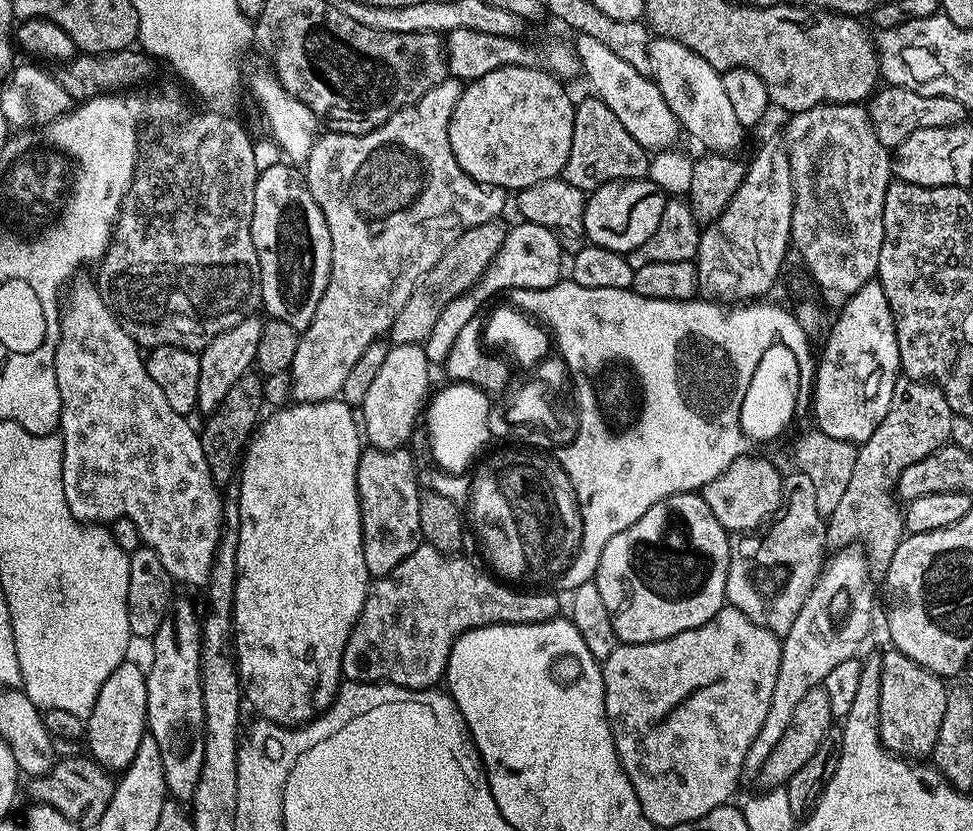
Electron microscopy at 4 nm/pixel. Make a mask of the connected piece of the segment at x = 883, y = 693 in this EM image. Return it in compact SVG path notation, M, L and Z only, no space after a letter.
M888 650L878 660L880 666L880 740L889 752L905 758L928 758L938 742L938 729L946 711L950 688L941 677L924 668L914 658Z

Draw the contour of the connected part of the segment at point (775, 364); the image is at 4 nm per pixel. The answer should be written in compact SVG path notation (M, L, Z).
M777 340L762 354L742 402L740 425L745 436L754 442L778 437L789 426L796 412L802 370L797 354L784 343Z

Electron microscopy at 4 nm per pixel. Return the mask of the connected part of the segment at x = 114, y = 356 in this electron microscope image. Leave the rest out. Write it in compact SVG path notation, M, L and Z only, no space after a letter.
M77 279L67 289L66 299L62 304L60 337L54 358L54 374L58 378L58 394L60 395L58 435L62 442L62 490L66 490L66 502L70 506L70 514L74 514L74 518L81 524L95 524L97 526L110 526L118 518L126 517L130 522L134 522L134 526L138 526L138 534L143 547L152 548L154 554L158 554L162 566L166 566L166 570L177 585L207 585L210 578L210 566L214 566L214 550L218 550L218 542L224 529L224 496L210 474L210 466L206 466L206 454L202 454L199 431L195 427L192 429L191 423L193 421L189 417L177 414L168 405L166 397L162 395L162 389L154 383L154 378L150 378L140 345L136 343L134 338L130 338L130 334L126 334L126 330L122 330L116 315L109 310L106 302L100 296L99 288L96 287L95 283L88 281L87 284L86 281L79 280Z

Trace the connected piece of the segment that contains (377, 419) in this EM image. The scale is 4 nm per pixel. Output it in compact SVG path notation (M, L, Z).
M395 344L389 347L382 367L360 405L362 430L371 447L392 451L411 439L429 395L430 371L432 365L426 358L423 345Z

